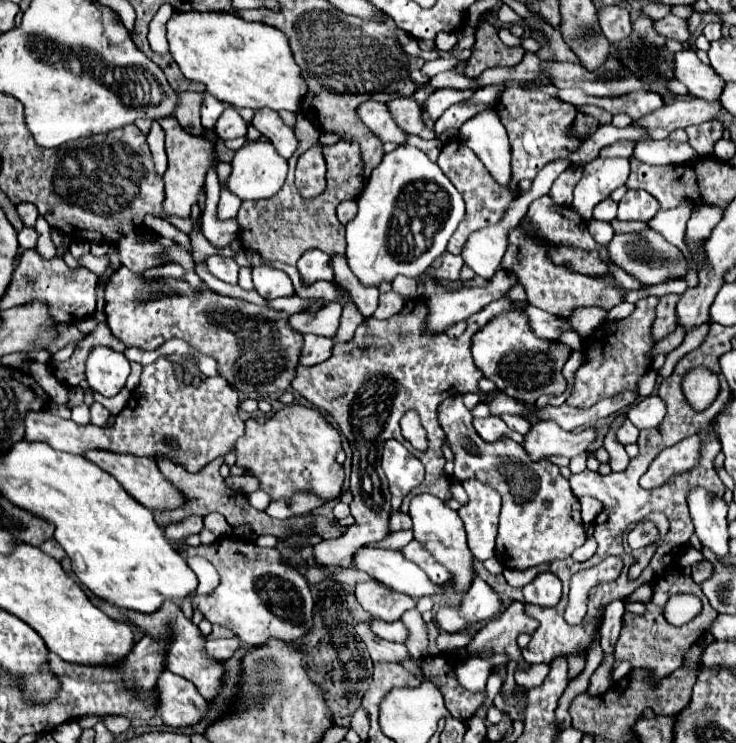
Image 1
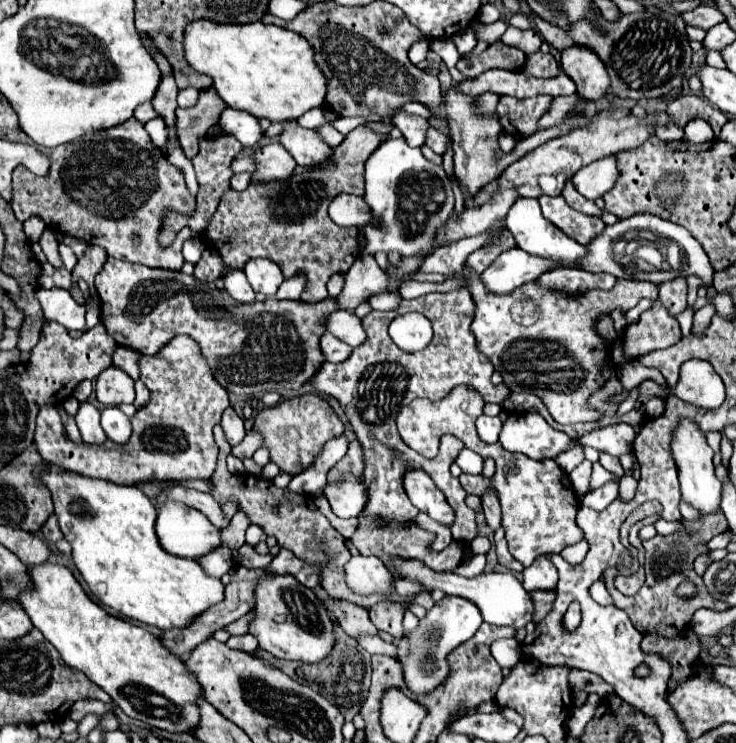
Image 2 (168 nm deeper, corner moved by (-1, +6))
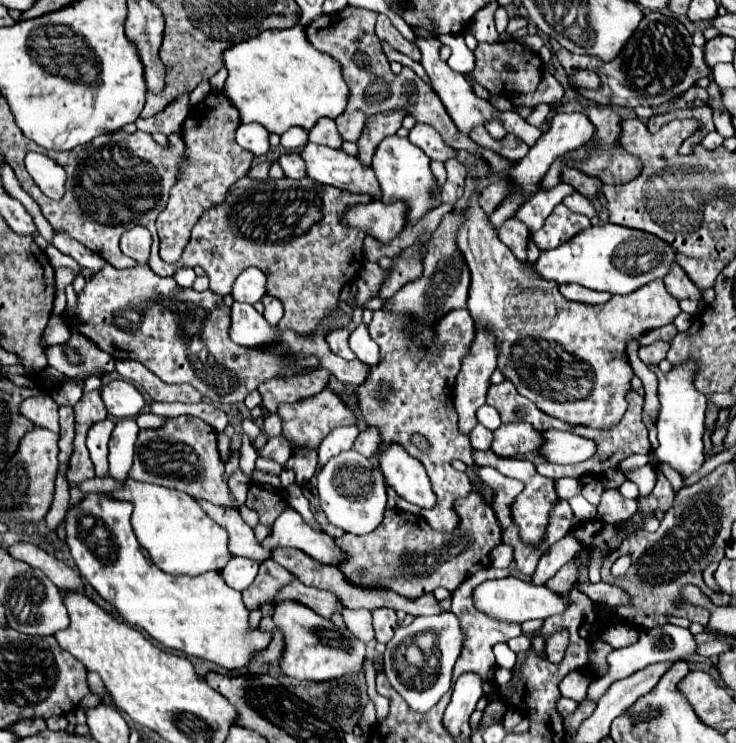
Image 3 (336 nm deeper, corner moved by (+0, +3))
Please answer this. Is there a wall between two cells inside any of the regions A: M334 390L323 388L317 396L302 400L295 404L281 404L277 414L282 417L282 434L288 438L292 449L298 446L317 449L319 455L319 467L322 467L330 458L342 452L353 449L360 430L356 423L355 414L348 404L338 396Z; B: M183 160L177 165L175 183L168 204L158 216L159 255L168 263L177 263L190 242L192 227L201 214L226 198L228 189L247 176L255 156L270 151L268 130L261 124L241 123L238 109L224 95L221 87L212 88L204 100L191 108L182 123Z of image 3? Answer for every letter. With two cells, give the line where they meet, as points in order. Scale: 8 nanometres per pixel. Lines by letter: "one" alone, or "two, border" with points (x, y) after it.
A: two, border (354, 423), (336, 427), (319, 444), (318, 449)
B: two, border (240, 122), (235, 130), (234, 139), (254, 156)

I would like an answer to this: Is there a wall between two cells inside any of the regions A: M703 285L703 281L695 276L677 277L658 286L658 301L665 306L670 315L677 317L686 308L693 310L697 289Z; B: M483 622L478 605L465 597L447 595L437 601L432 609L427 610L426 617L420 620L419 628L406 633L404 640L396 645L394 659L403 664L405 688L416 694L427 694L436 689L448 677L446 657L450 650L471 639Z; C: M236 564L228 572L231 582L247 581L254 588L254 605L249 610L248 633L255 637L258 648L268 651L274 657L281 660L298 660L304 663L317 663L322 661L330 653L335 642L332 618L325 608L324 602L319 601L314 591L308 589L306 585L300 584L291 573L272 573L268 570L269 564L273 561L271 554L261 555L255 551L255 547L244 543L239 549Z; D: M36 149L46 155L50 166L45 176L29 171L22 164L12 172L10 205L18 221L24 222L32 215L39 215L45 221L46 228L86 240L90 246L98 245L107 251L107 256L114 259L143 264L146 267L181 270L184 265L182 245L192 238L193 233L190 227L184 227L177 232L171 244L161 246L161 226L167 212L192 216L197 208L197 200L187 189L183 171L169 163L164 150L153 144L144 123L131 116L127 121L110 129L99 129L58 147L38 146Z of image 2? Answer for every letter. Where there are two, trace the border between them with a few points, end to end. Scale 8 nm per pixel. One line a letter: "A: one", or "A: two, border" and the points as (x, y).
A: two, border (686, 278), (686, 293), (686, 307)
B: one
C: two, border (236, 563), (240, 562), (250, 568), (261, 566), (267, 568)
D: one

